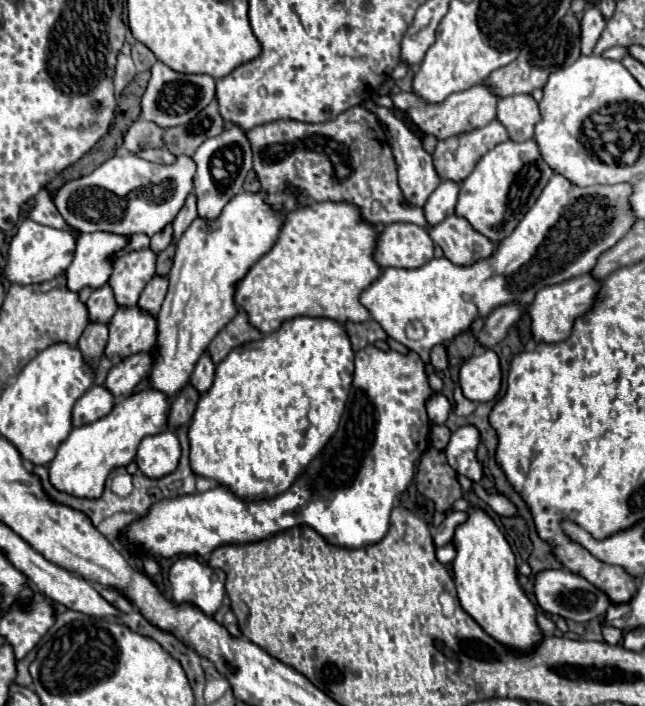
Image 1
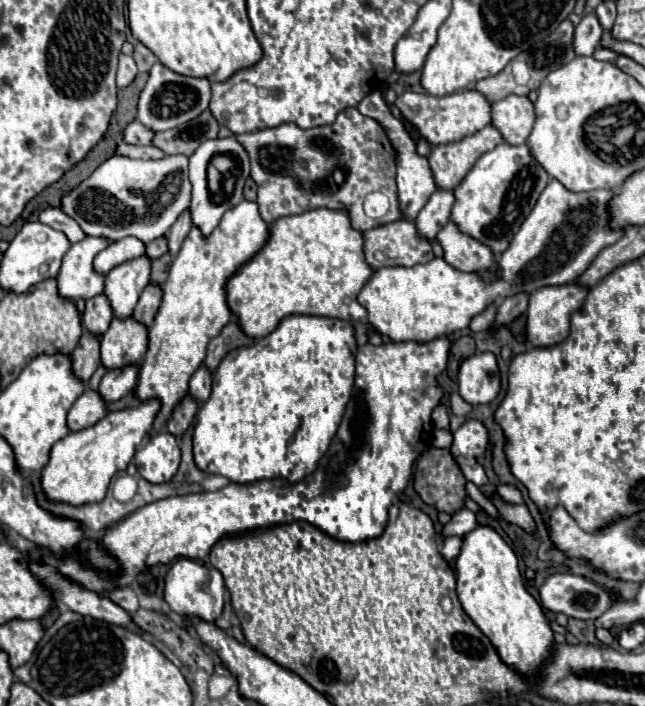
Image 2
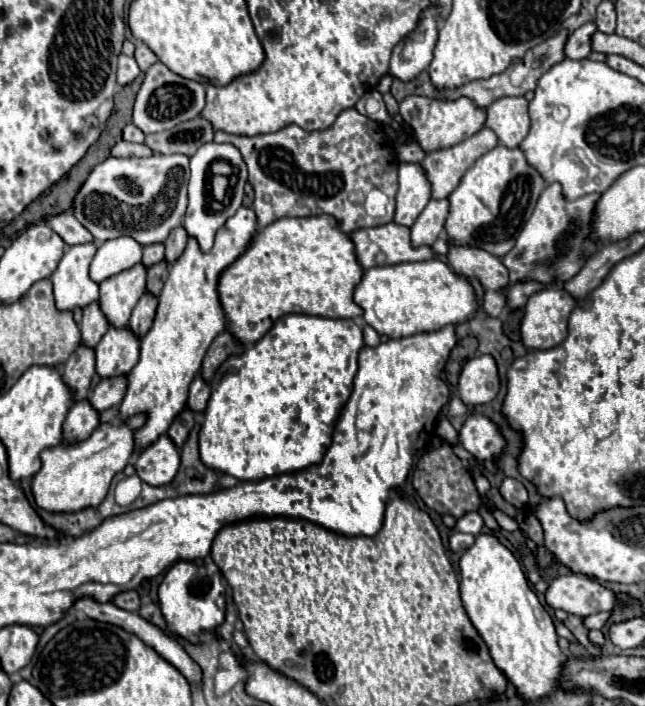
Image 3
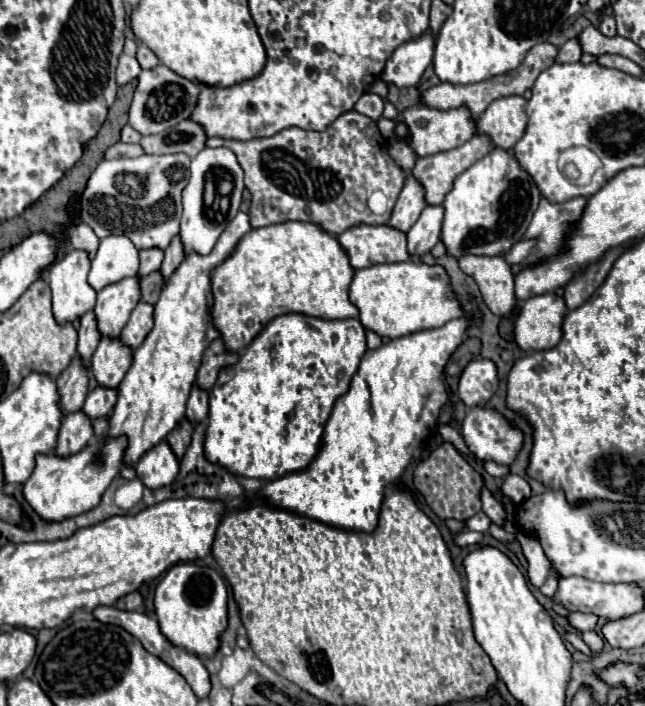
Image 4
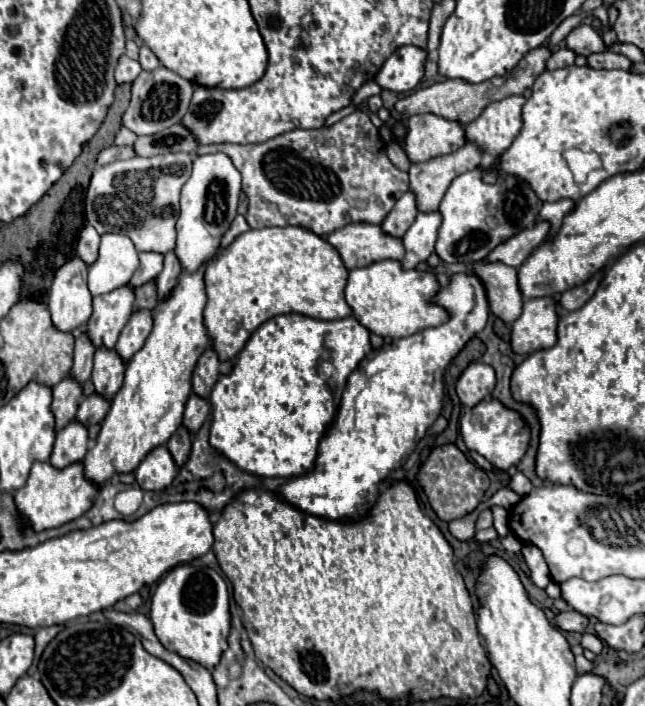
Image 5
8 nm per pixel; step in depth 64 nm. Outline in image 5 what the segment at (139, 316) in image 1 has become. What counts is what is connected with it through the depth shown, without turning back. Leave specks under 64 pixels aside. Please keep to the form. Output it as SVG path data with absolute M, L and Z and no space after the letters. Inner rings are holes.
M98 348L94 354L94 370L92 370L92 384L96 388L96 394L100 394L106 400L112 400L112 396L122 386L124 370L126 364L114 350Z

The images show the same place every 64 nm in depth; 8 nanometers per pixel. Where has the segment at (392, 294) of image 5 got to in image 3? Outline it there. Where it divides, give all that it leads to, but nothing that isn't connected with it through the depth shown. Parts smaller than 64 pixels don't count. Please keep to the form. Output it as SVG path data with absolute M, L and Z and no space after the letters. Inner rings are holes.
M440 260L368 268L354 290L354 302L364 310L366 324L388 338L434 332L446 324L460 324L476 312L472 286Z

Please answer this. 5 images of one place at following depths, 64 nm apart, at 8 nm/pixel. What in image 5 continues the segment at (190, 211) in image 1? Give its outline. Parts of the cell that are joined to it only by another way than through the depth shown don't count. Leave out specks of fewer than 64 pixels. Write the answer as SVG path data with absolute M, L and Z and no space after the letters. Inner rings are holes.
M168 252L164 256L164 270L156 278L158 300L166 300L172 294L172 288L176 288L178 278L180 278L180 264L178 264L174 252Z

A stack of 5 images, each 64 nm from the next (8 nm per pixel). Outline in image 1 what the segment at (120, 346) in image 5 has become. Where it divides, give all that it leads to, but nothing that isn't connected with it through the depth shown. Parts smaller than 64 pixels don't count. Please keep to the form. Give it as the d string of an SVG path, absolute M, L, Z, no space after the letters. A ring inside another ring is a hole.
M154 276L146 288L142 290L140 294L140 300L138 300L138 308L146 310L148 314L156 316L162 302L164 302L164 296L166 296L166 290L168 290L168 280L162 278L162 276Z

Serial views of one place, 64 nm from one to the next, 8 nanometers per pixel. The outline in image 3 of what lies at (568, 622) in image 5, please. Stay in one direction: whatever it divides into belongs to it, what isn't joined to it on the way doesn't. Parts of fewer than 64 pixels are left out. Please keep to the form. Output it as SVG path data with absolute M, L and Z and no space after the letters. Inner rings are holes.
M598 612L598 614L592 614L592 616L586 616L586 618L582 618L582 622L584 622L584 628L588 628L588 630L594 630L594 628L602 628L604 626L604 622L608 620L608 612Z

